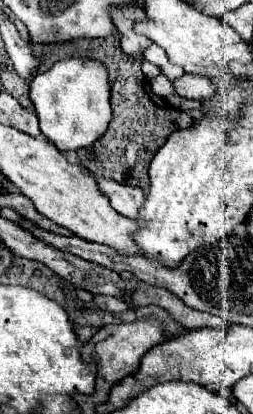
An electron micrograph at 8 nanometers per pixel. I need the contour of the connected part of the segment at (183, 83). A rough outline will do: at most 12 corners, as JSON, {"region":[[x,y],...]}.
{"region":[[185,74],[175,92],[187,100],[207,100],[217,86],[211,80]]}

